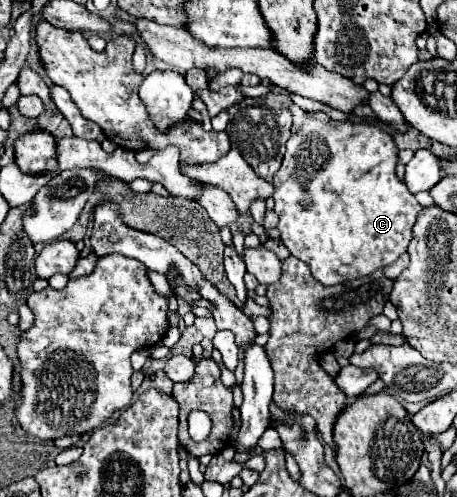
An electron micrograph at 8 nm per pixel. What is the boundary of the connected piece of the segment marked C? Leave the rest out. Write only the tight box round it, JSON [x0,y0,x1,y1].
[274,106,420,286]

